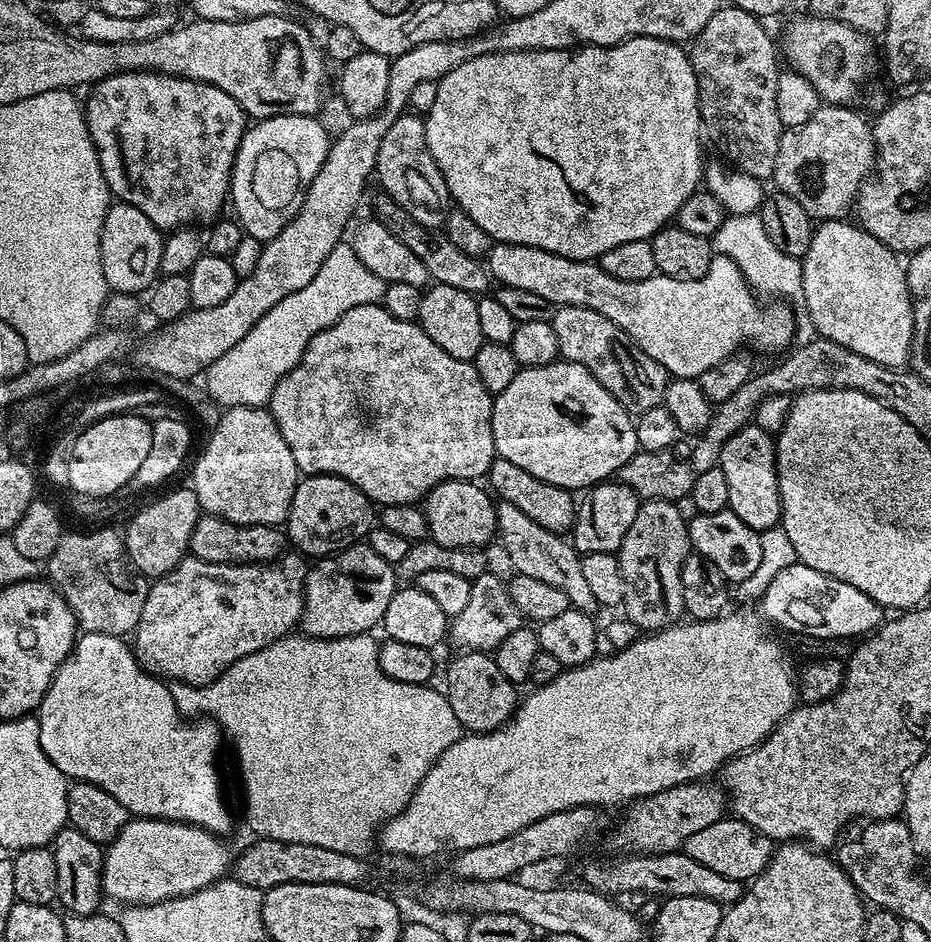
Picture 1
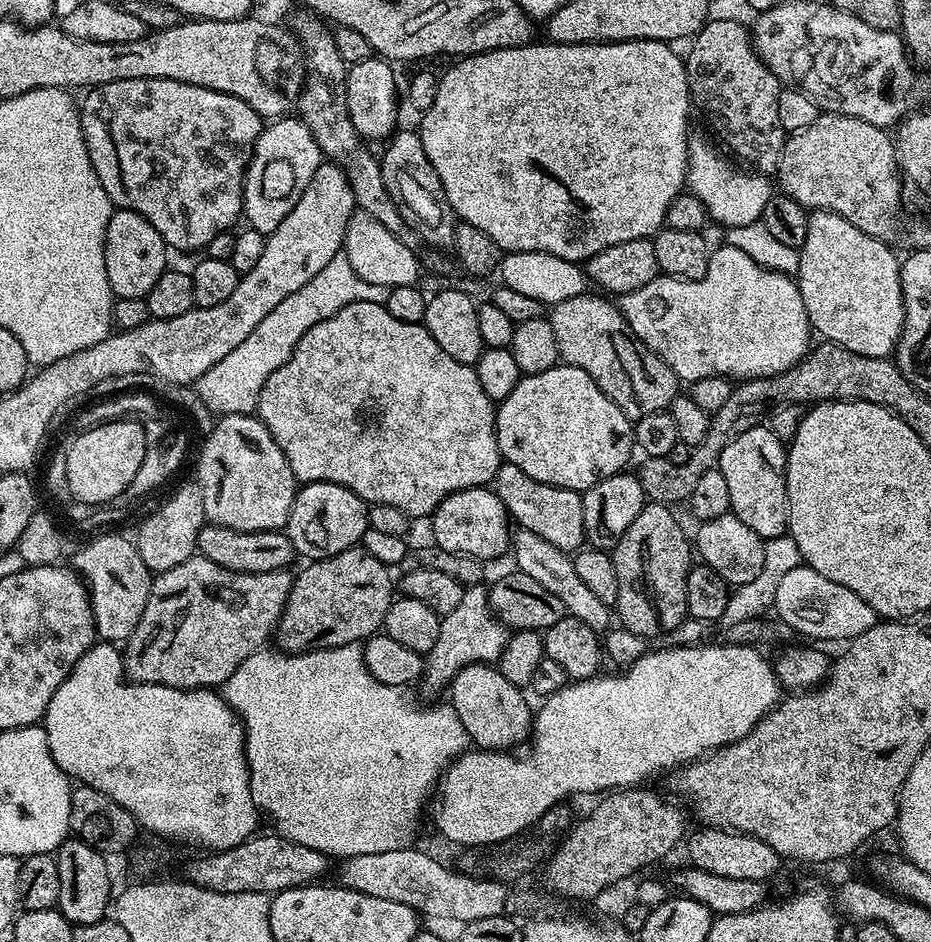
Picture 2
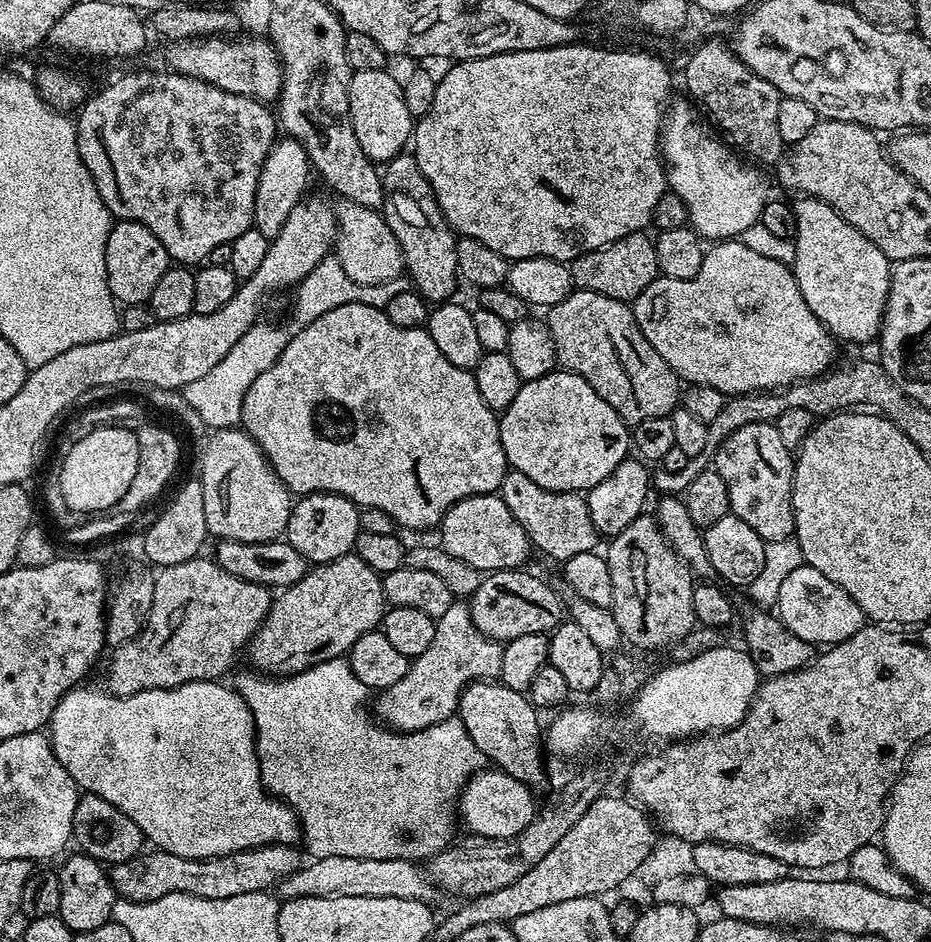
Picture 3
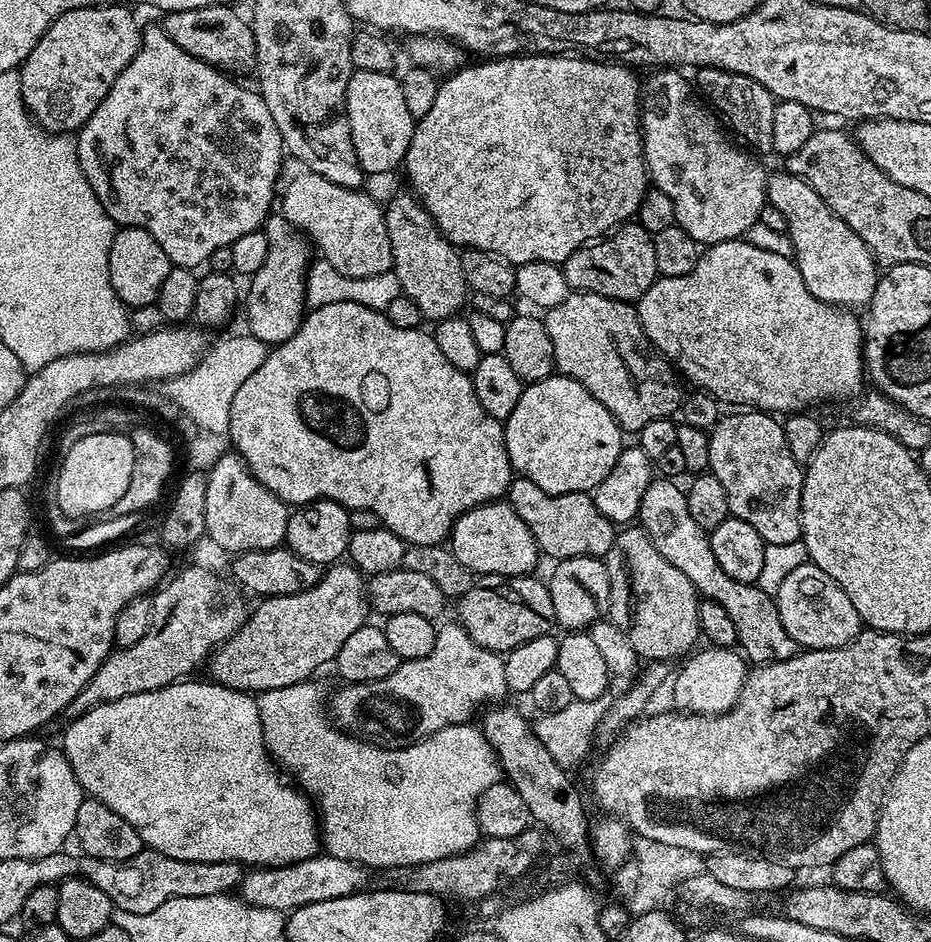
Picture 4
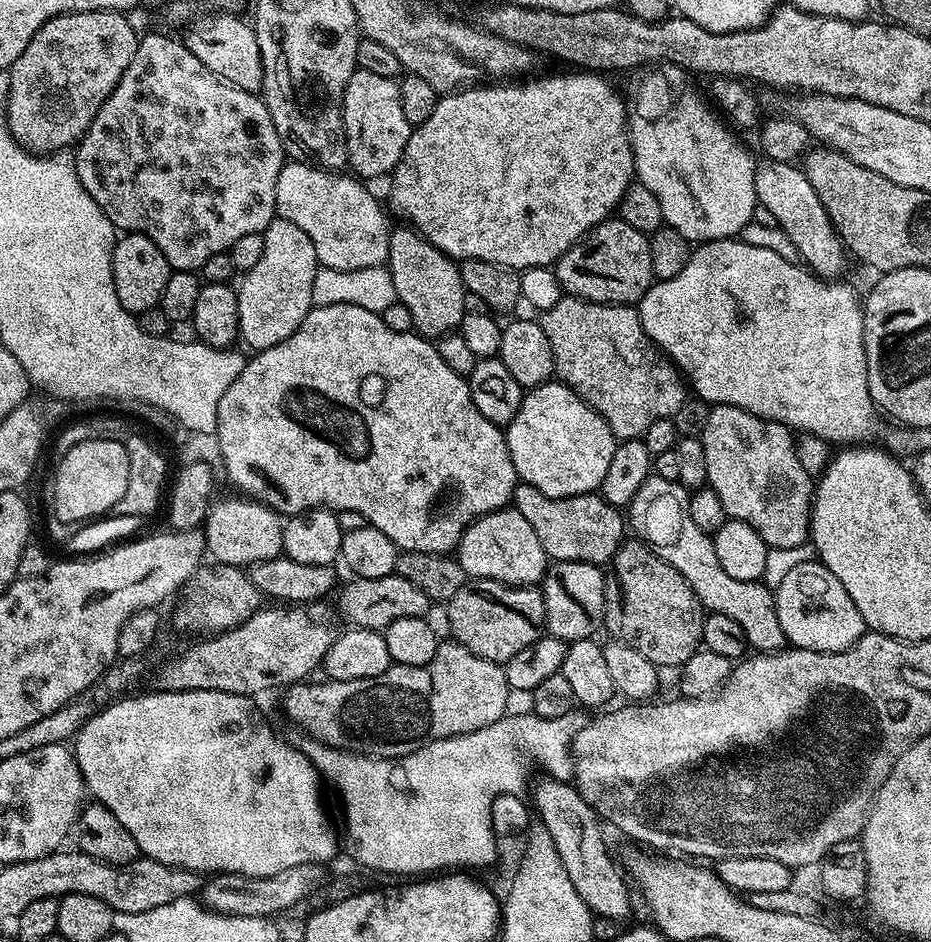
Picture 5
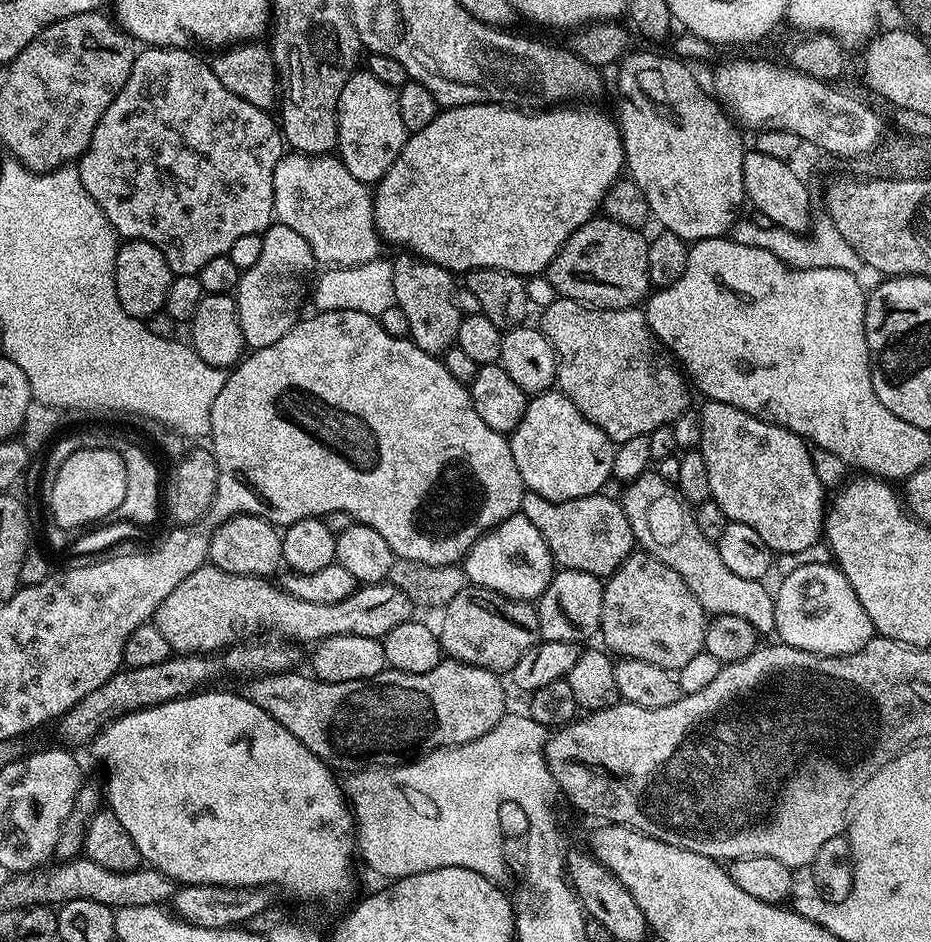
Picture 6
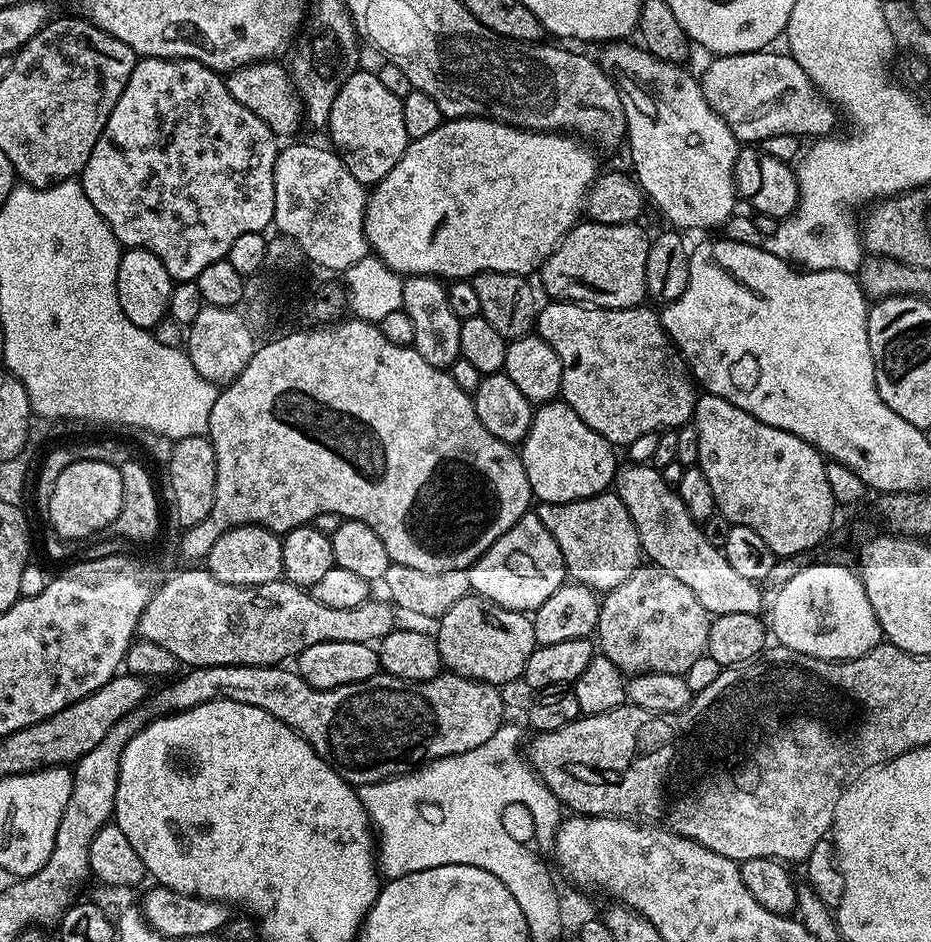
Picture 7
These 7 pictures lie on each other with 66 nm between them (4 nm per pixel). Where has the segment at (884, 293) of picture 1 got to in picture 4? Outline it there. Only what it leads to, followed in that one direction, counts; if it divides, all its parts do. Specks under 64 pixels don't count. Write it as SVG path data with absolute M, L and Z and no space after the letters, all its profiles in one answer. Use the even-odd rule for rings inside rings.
M786 170L772 172L768 177L767 203L786 217L787 236L806 290L827 304L849 310L867 309L876 289L878 261L864 242L814 194L814 190L800 176L791 176Z

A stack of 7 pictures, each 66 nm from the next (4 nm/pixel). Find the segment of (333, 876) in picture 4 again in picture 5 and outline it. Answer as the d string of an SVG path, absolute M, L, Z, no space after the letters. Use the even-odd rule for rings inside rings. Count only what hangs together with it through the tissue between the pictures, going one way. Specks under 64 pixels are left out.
M319 864L294 866L294 870L282 870L282 874L274 874L266 878L253 876L215 875L209 885L203 887L198 899L211 912L221 912L227 916L241 916L242 918L279 917L296 902L306 900L312 892L318 890L325 883L326 872Z

